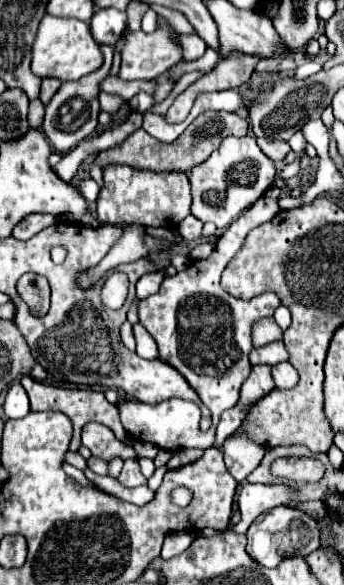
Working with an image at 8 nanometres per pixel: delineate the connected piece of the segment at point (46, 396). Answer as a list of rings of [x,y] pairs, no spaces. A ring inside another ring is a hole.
[[[24,376],[22,378],[22,386],[26,388],[28,392],[28,398],[30,398],[30,406],[32,410],[56,410],[56,412],[62,412],[66,414],[70,420],[72,420],[72,426],[74,426],[74,436],[72,436],[72,442],[70,442],[70,452],[76,452],[78,450],[78,442],[80,442],[80,430],[84,424],[88,422],[102,422],[106,424],[108,428],[112,428],[112,432],[116,434],[116,438],[126,438],[126,430],[122,428],[122,422],[120,422],[120,414],[118,414],[118,406],[116,404],[110,404],[102,392],[96,392],[96,390],[80,390],[80,388],[56,388],[56,386],[46,386],[46,384],[40,384],[36,380],[32,380],[30,376]]]

